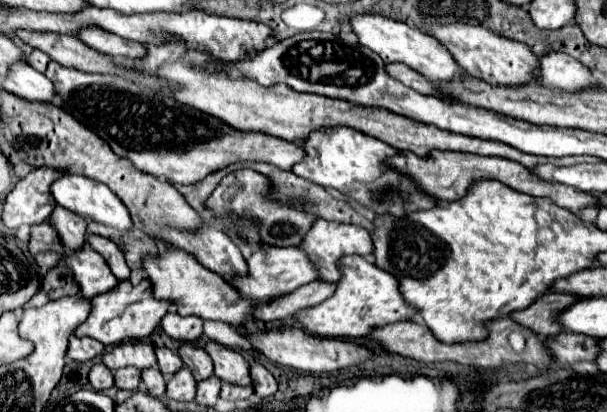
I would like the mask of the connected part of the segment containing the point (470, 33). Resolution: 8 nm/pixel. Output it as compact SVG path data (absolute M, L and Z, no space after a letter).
M448 23L440 27L430 27L428 33L436 37L452 53L452 57L456 57L456 63L476 79L496 85L520 85L534 81L534 69L538 65L538 57L530 51L528 45L520 41L496 35L494 31L488 31L488 27L466 25L466 23Z

